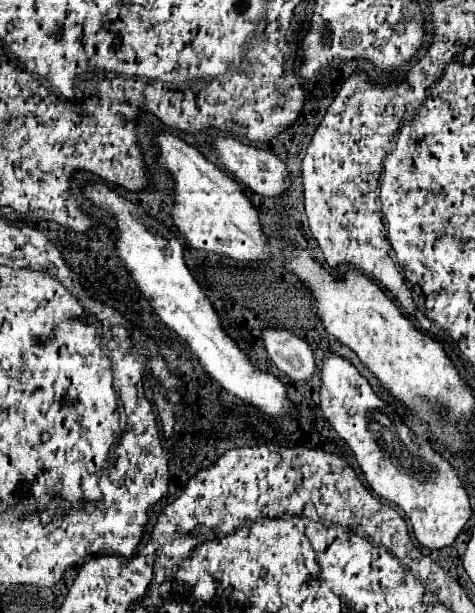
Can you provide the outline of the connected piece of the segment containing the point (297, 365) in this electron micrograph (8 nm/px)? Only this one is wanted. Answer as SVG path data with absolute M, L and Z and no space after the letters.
M266 329L264 345L274 365L294 383L308 383L316 373L316 359L306 341L282 329Z

